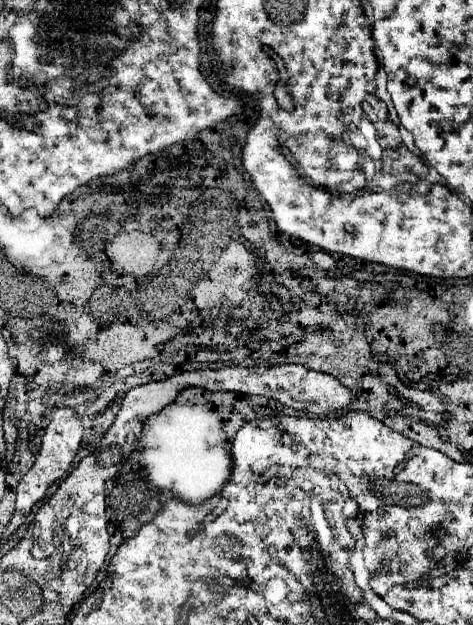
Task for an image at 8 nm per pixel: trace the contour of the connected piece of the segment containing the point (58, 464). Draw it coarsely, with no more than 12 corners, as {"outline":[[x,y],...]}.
{"outline":[[56,409],[32,469],[18,483],[16,511],[30,513],[70,469],[82,425]]}

